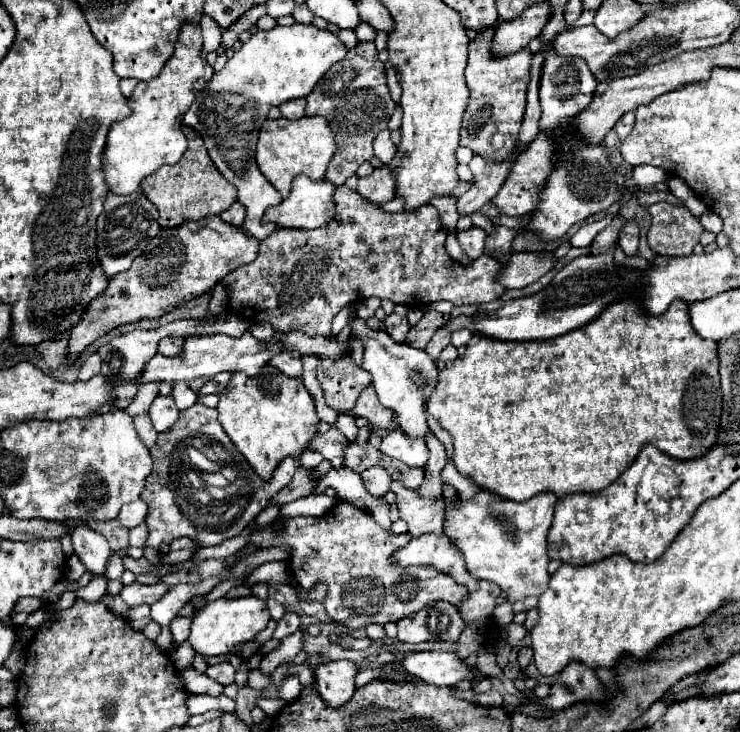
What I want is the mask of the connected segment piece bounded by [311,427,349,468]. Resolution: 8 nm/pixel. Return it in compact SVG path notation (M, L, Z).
M331 427L327 433L319 433L313 441L311 447L317 449L327 461L331 461L331 465L339 468L343 465L343 457L345 457L345 449L349 447L347 437L343 437L343 433L337 427Z

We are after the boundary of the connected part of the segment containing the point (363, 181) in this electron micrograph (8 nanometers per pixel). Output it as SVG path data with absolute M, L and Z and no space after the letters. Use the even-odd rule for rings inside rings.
M387 165L375 169L369 177L361 177L357 183L357 193L377 205L395 199L395 177Z

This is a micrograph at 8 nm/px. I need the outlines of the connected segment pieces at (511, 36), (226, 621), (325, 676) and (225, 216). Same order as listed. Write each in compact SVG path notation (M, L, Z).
M543 3L525 9L525 13L521 13L513 21L501 21L491 41L491 53L495 57L507 57L511 53L525 49L527 43L541 33L545 23L549 21L549 15L551 7L549 3Z
M253 595L241 597L241 599L217 599L207 603L191 623L189 643L195 649L197 655L227 655L233 651L235 645L243 645L247 641L253 641L259 631L265 629L267 621L271 619L267 605L263 599L257 599Z
M333 661L319 665L315 669L319 697L333 709L345 705L355 693L357 671L357 665L351 661Z
M235 201L227 211L223 211L221 215L219 215L225 223L229 223L229 225L235 225L235 227L241 227L243 225L243 219L245 219L245 207L239 203L239 201Z

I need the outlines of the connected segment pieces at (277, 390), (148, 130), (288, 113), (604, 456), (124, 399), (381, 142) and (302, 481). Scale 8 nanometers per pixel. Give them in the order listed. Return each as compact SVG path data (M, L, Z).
M233 373L229 387L219 395L217 411L223 431L263 481L273 477L273 471L285 457L299 459L309 441L317 435L319 425L315 401L307 393L303 381L291 379L283 373L261 375L261 387L257 377Z
M183 23L175 43L175 53L165 63L161 73L133 89L129 97L129 103L133 103L133 113L125 121L119 121L111 127L103 153L105 179L113 193L131 195L139 189L147 175L155 173L161 165L175 165L185 153L187 139L181 133L181 121L199 89L205 85L205 63L201 59L201 49L203 37L199 23Z
M293 99L279 107L285 119L301 119L305 115L305 99Z
M625 297L621 301L615 301L613 305L609 305L595 321L591 321L589 325L581 327L581 329L575 329L571 333L565 333L557 339L547 339L547 341L523 341L523 343L505 343L505 341L495 341L495 339L487 339L487 337L481 337L481 335L473 335L469 345L467 345L467 353L465 357L459 357L451 363L447 363L439 375L439 385L437 385L437 391L433 393L433 397L429 399L427 403L427 411L441 423L441 427L445 431L451 433L453 437L453 443L455 443L455 455L453 455L453 461L455 461L455 467L459 469L461 475L469 477L473 483L477 483L479 487L483 489L489 489L491 493L497 493L499 497L503 499L509 499L509 501L527 501L539 493L553 493L557 497L565 497L565 495L571 495L571 493L599 493L603 491L605 487L609 487L633 461L635 457L639 455L639 449L643 449L643 445L651 443L651 445L657 445L657 449L661 449L663 453L671 455L673 459L693 459L693 457L701 457L705 455L713 445L715 445L715 437L717 437L717 429L719 429L719 415L721 415L721 383L719 383L719 357L717 357L717 343L715 341L709 341L709 339L703 339L695 333L695 329L691 327L691 321L689 321L689 313L687 313L687 303L685 301L673 301L669 305L669 309L663 313L663 315L657 315L657 317L647 317L641 309L639 309L639 303L633 299L633 297Z
M119 387L117 389L117 401L113 401L113 407L117 407L119 411L125 411L129 407L131 399L135 397L135 393L137 393L137 387Z
M389 129L381 131L379 137L375 139L375 155L377 155L383 163L391 163L395 151L397 151L397 147L393 145L393 141L391 141L391 137L389 137Z
M299 467L297 473L293 475L293 479L289 481L289 485L285 485L285 489L281 489L281 493L277 493L277 497L273 497L273 501L269 501L269 505L287 505L299 497L307 497L313 491L315 483L317 481L309 475L309 471Z

